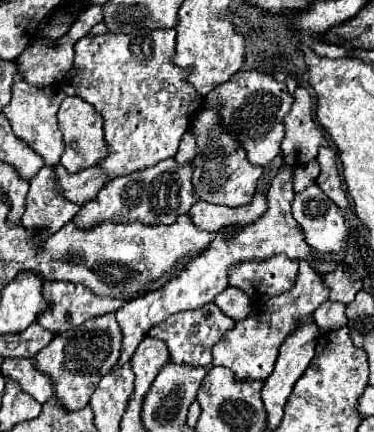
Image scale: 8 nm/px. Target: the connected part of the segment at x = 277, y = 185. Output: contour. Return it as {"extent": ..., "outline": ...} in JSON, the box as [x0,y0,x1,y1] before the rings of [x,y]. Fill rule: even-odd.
{"extent":[116,166,344,368],"outline":[[[284,166],[284,170],[280,170],[272,180],[272,186],[268,192],[268,210],[260,220],[256,220],[256,224],[236,228],[240,232],[240,236],[236,236],[236,240],[232,240],[228,244],[224,244],[224,240],[216,240],[212,250],[204,252],[204,256],[200,256],[200,260],[192,260],[192,264],[188,264],[188,268],[184,268],[174,280],[166,282],[162,288],[158,288],[154,292],[140,296],[140,300],[130,300],[116,312],[116,320],[122,328],[122,350],[120,350],[120,360],[118,360],[116,368],[120,368],[122,364],[126,364],[132,358],[136,346],[142,342],[142,338],[148,334],[150,328],[154,328],[156,324],[166,320],[170,314],[176,314],[180,310],[196,310],[196,308],[204,306],[206,302],[212,302],[220,292],[224,292],[230,286],[228,270],[240,262],[248,262],[248,260],[264,262],[272,256],[286,254],[288,258],[292,258],[296,262],[308,260],[320,274],[334,272],[338,268],[338,264],[344,264],[344,262],[320,258],[310,250],[310,246],[304,238],[304,232],[300,230],[300,226],[296,224],[296,220],[290,212],[290,204],[294,202],[294,196],[296,196],[292,180],[294,180],[294,168]]]}

